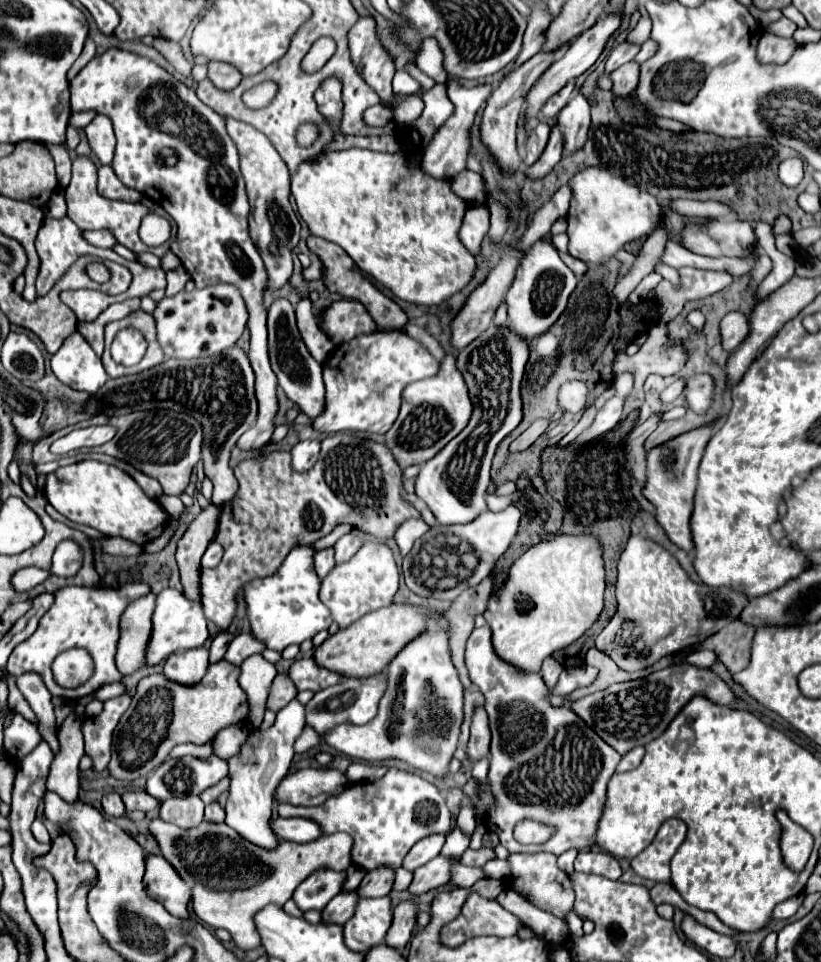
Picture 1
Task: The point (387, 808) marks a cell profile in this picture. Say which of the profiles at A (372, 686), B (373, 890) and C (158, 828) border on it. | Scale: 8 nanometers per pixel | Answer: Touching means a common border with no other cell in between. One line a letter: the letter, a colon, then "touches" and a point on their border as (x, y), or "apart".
A: apart
B: touches (381, 866)
C: touches (351, 840)

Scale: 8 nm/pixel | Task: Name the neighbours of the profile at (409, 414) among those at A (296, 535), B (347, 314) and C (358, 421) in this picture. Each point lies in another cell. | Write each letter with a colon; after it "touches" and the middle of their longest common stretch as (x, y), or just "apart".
A: touches (392, 454)
B: apart
C: touches (404, 390)

